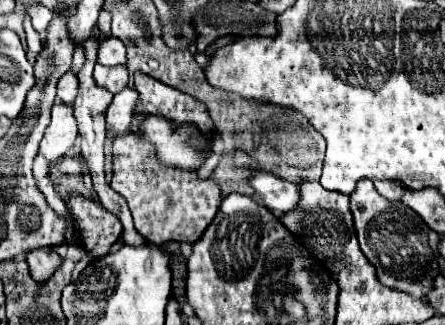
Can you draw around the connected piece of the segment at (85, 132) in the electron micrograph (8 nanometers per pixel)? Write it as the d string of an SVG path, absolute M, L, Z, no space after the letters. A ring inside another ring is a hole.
M94 25L90 37L82 43L84 47L84 67L78 71L78 97L74 99L72 103L72 109L74 109L74 117L78 121L78 131L80 131L80 147L82 147L82 155L88 163L88 169L90 169L90 175L92 175L92 185L94 185L94 191L98 193L98 199L102 203L102 207L106 207L108 211L116 213L124 225L124 233L122 233L122 239L126 245L144 245L144 239L142 235L136 233L134 225L132 225L132 215L128 211L128 205L126 205L126 199L118 193L114 193L114 189L110 189L110 185L106 183L106 171L104 171L104 139L106 139L106 121L102 117L102 113L106 113L106 105L110 105L112 97L110 91L94 85L94 77L92 77L92 71L94 71L94 65L96 65L96 55L98 55L98 39L100 39L100 29L98 25Z

